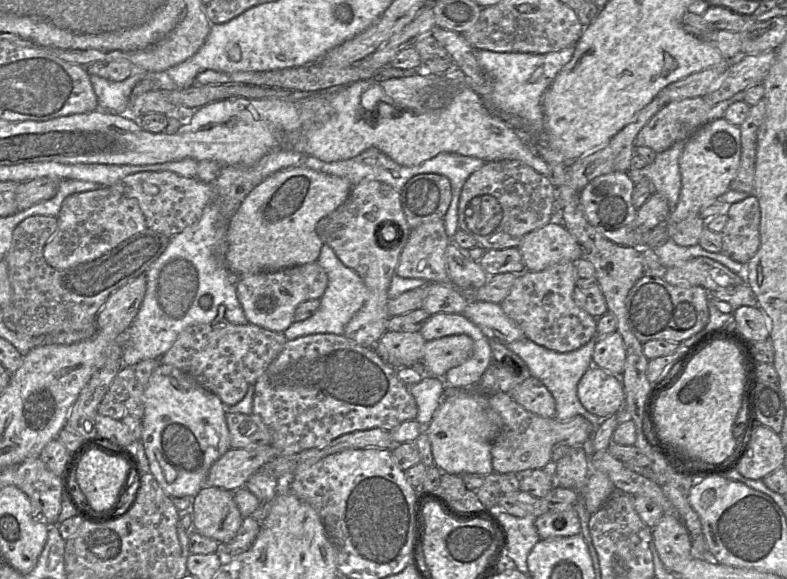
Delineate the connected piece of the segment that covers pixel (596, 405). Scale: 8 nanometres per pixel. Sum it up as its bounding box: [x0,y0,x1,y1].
[577,366,625,420]

